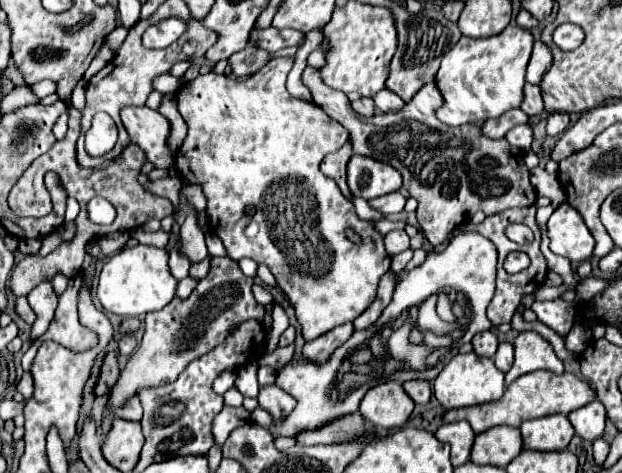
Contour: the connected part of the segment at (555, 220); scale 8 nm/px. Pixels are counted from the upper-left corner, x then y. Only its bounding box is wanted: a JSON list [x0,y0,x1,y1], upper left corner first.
[547,205,595,263]

